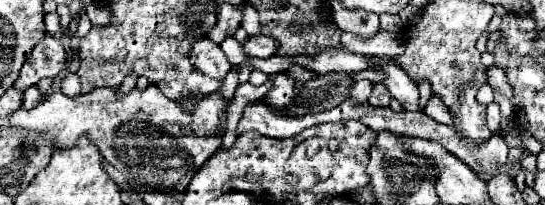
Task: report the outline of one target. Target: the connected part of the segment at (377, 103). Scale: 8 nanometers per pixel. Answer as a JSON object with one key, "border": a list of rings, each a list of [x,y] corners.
{"border":[[[375,84],[373,92],[371,92],[371,98],[369,98],[369,104],[373,108],[389,108],[389,102],[391,102],[391,96],[387,94],[387,88]]]}

